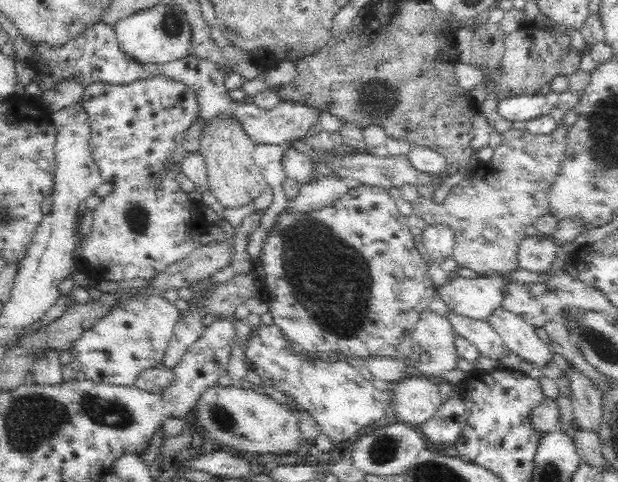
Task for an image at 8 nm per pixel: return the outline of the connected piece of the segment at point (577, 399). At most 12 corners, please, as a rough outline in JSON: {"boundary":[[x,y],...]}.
{"boundary":[[568,364],[573,417],[579,429],[599,434],[602,394]]}

